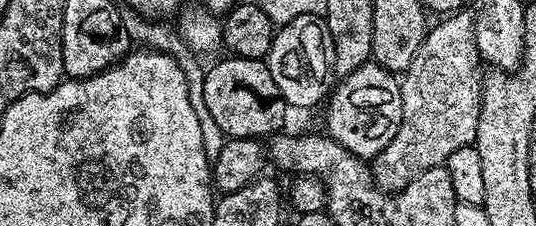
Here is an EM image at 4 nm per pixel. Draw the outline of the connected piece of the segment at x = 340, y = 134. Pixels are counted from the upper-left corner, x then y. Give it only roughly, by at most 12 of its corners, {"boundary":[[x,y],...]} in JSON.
{"boundary":[[370,60],[332,87],[328,137],[372,160],[401,123],[400,81]]}

